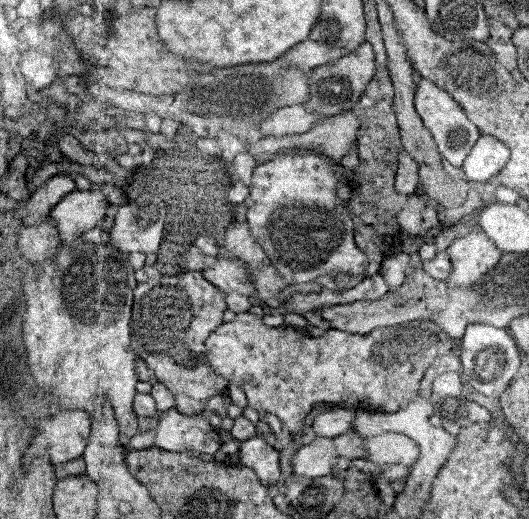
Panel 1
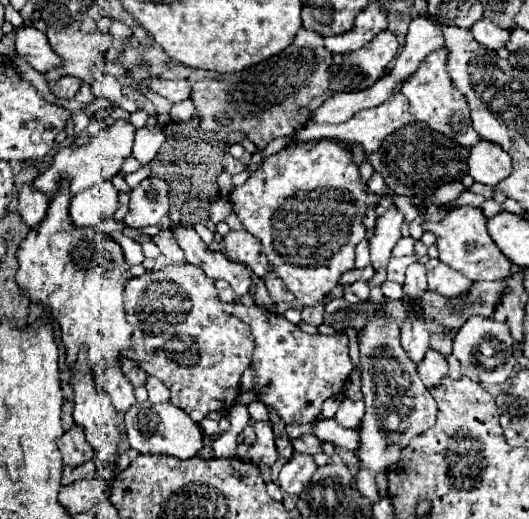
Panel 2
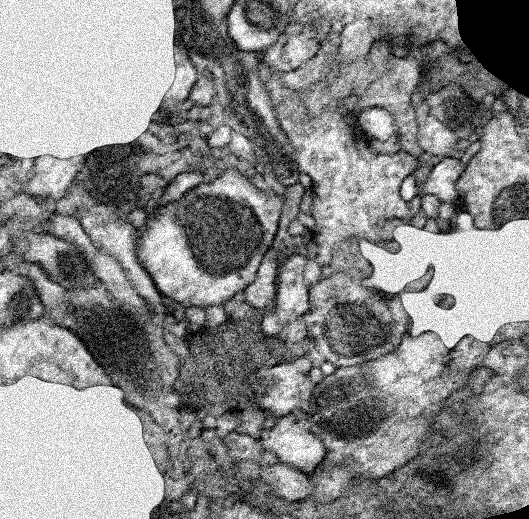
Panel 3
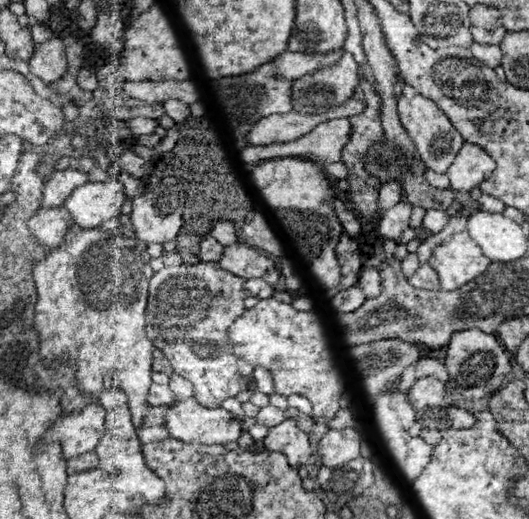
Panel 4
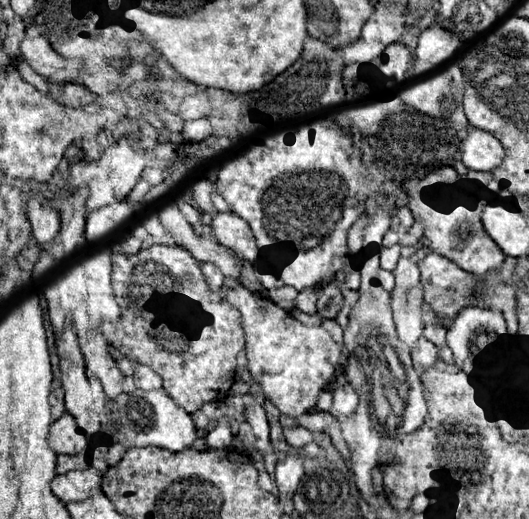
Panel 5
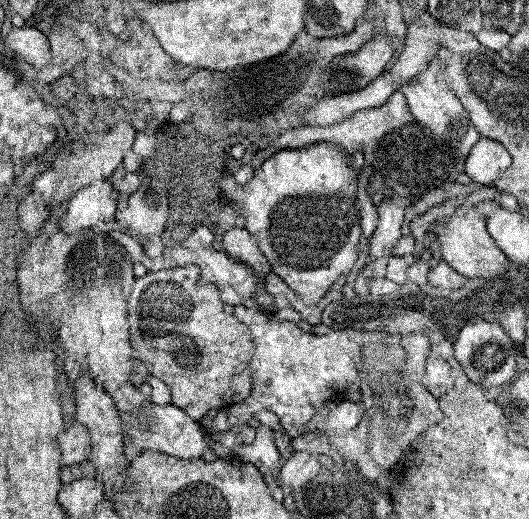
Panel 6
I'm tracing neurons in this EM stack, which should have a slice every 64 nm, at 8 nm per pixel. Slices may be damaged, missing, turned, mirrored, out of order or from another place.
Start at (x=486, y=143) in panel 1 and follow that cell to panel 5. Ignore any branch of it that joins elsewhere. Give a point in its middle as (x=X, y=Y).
(x=482, y=153)

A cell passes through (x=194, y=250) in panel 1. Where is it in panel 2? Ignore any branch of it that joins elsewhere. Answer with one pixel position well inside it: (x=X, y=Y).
(x=173, y=253)

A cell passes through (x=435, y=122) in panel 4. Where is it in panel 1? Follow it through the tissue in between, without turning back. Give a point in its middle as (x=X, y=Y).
(x=455, y=134)

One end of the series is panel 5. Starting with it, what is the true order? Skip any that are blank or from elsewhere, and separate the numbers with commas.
5, 2, 6, 3, 4, 1

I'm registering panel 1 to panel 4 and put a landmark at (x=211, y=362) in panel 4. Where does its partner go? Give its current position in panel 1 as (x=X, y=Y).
(x=192, y=372)

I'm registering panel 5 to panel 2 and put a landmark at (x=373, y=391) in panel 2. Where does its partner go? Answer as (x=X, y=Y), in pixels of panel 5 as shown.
(x=368, y=383)

